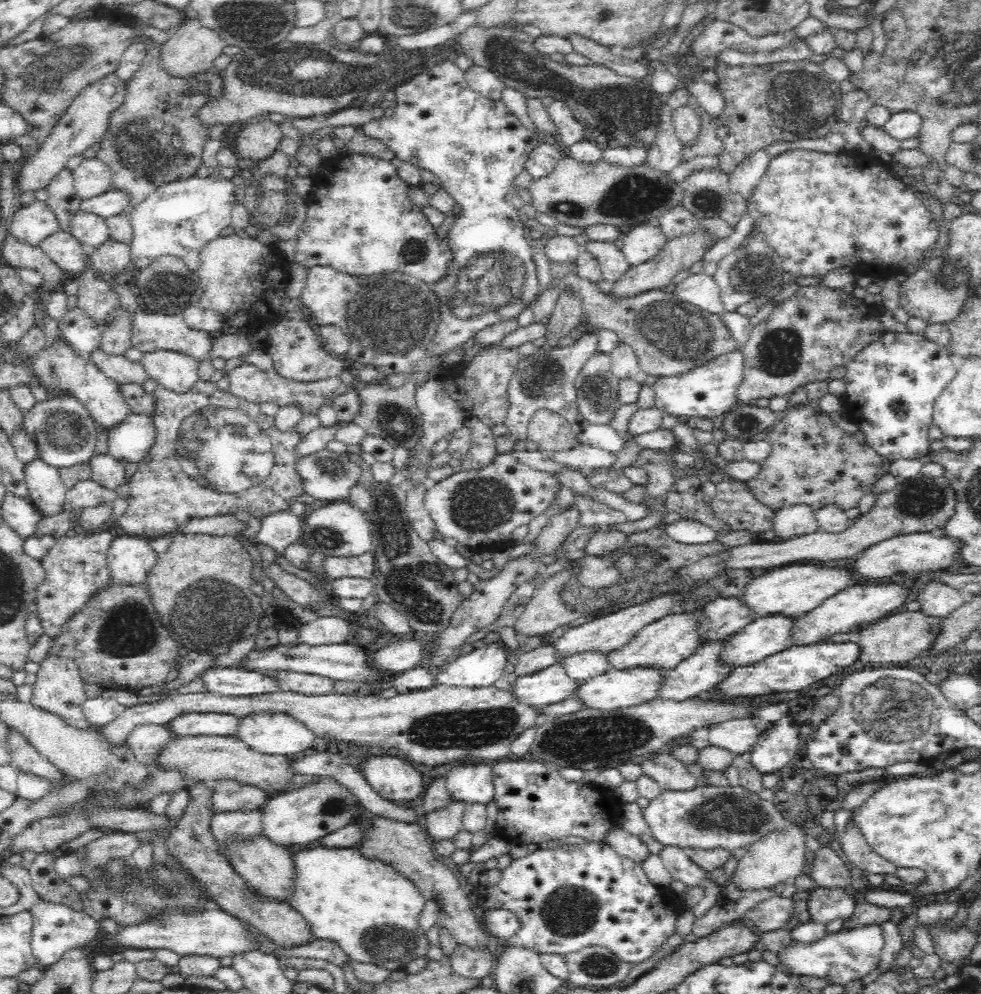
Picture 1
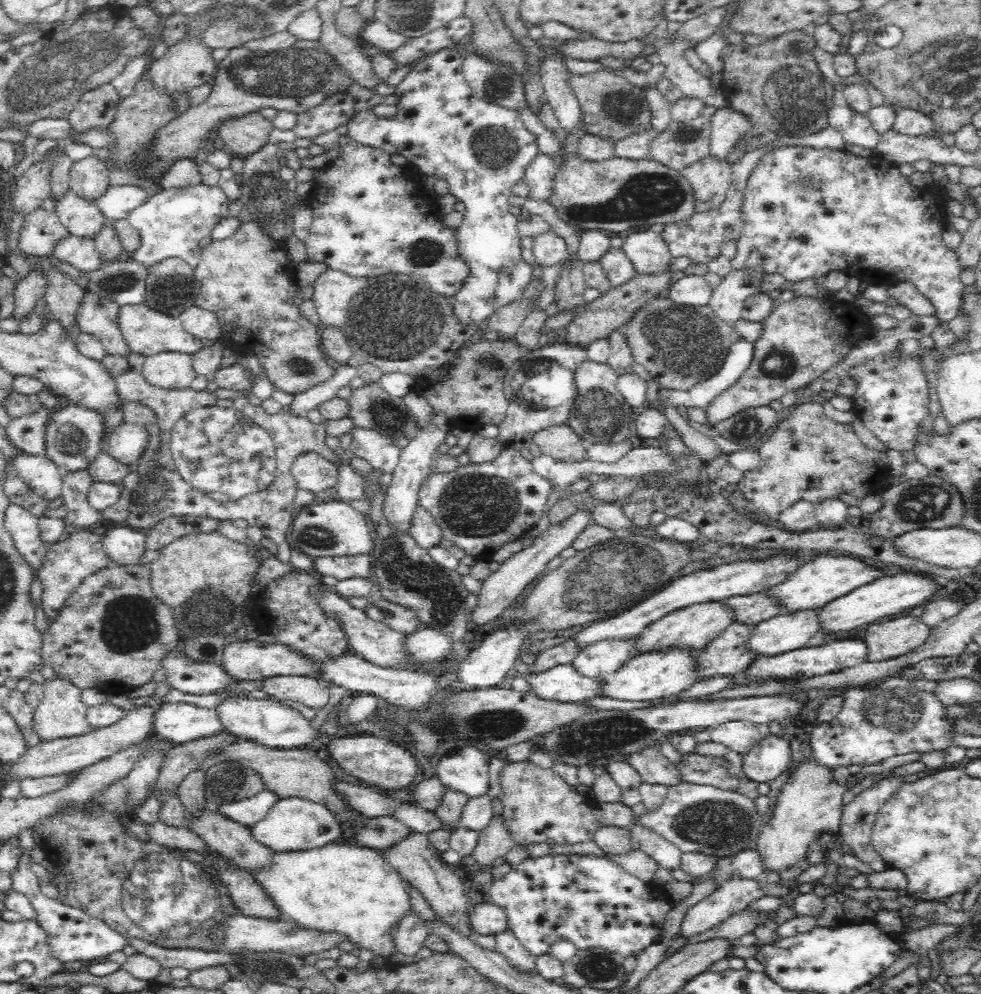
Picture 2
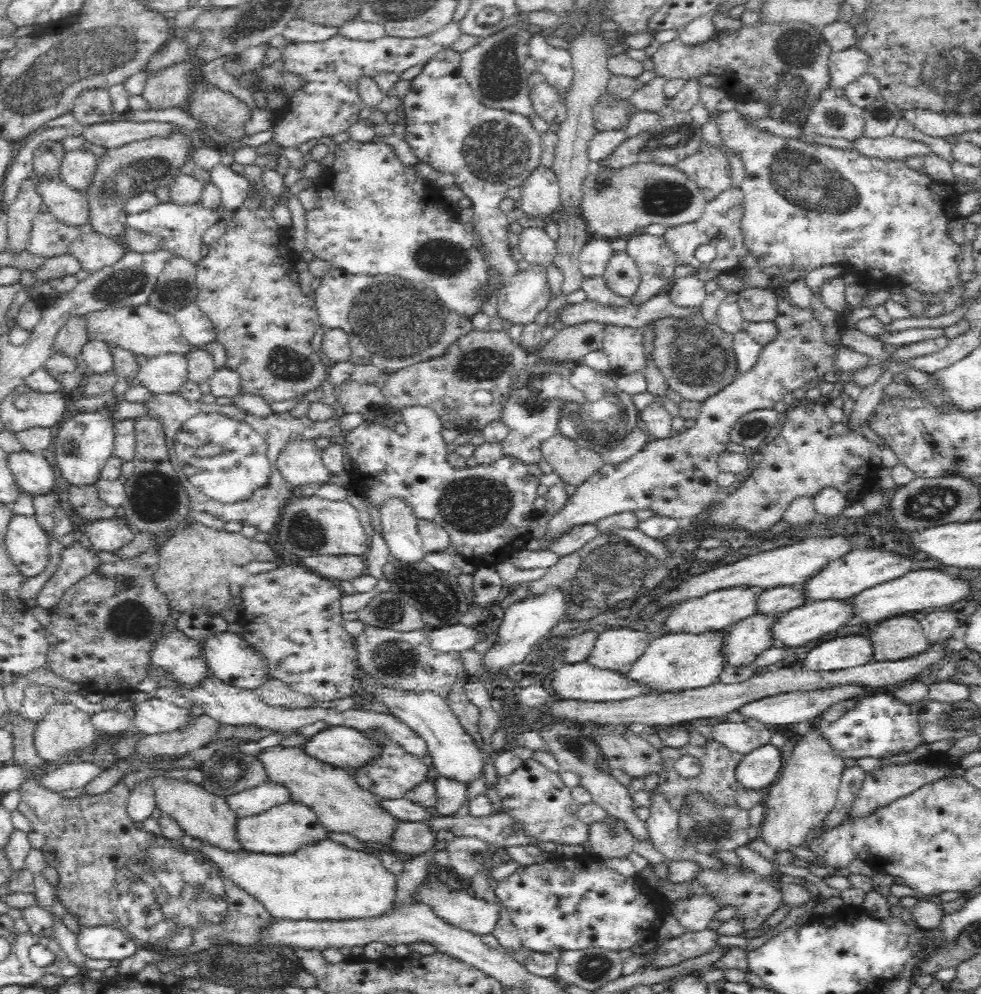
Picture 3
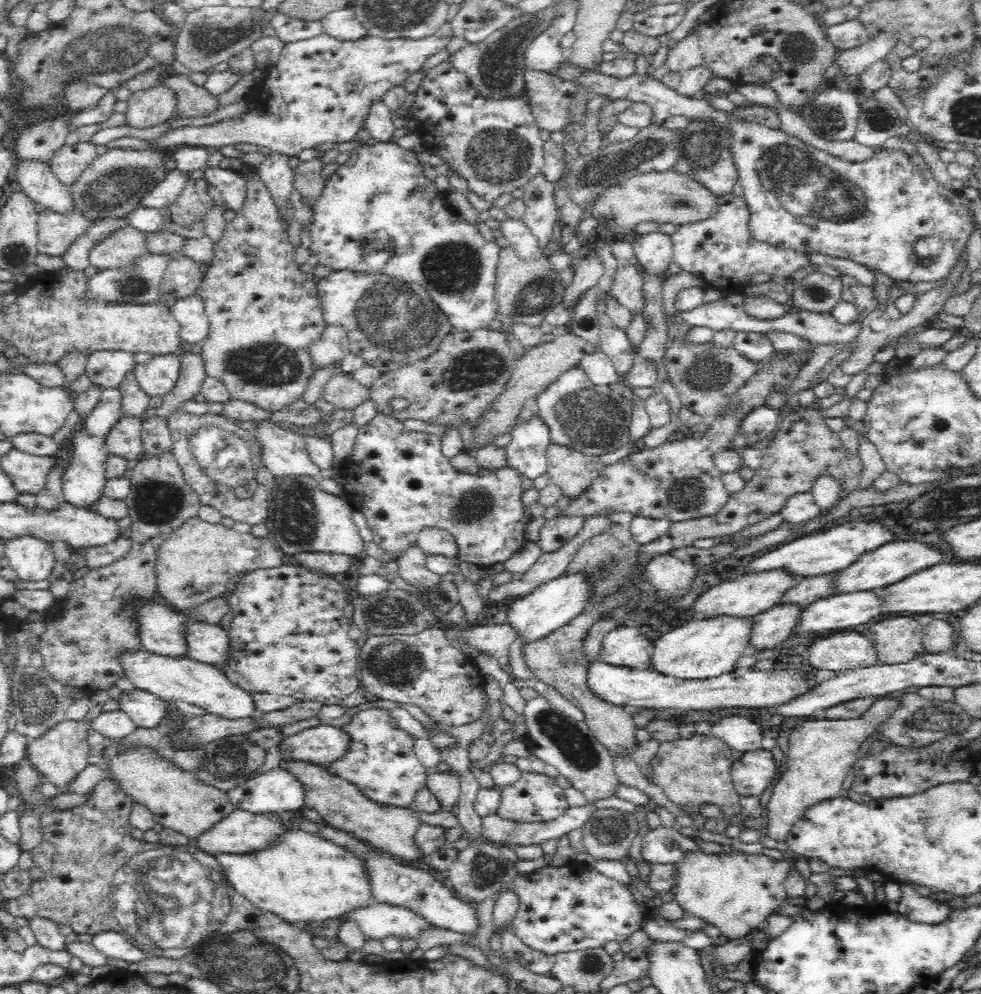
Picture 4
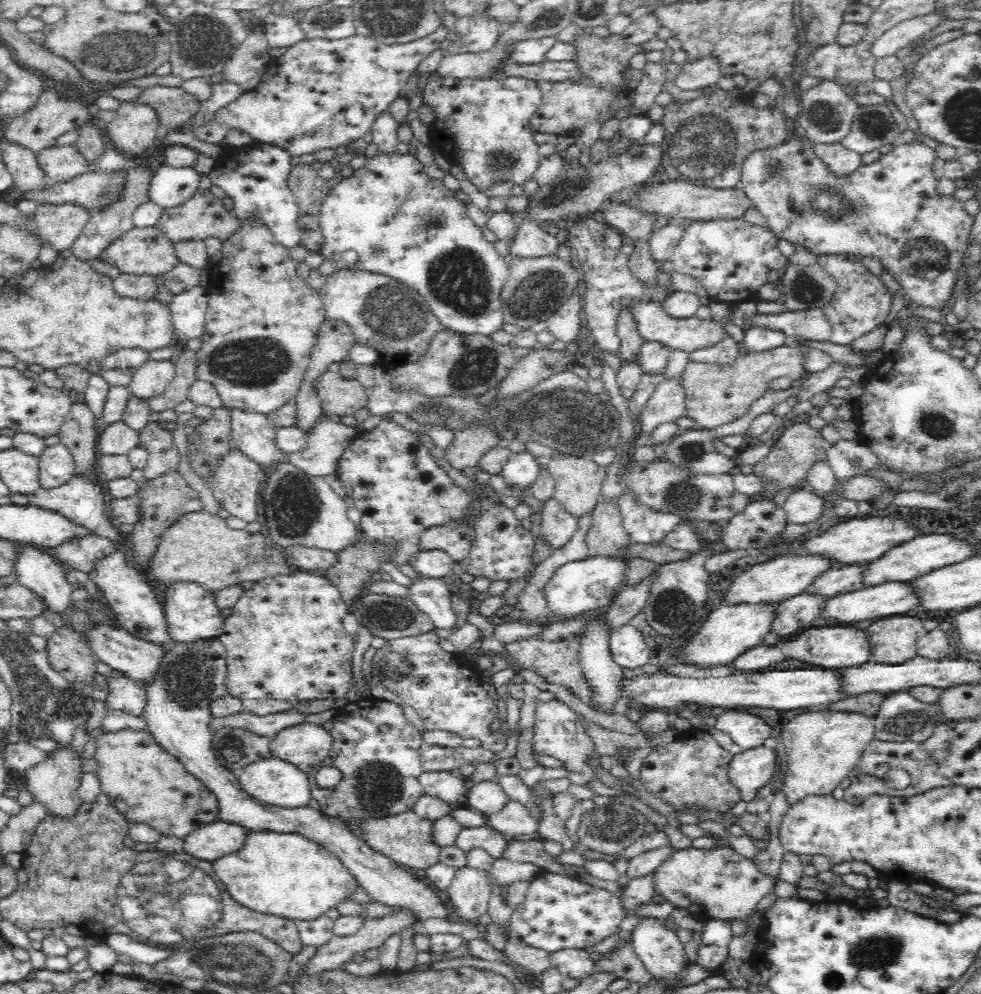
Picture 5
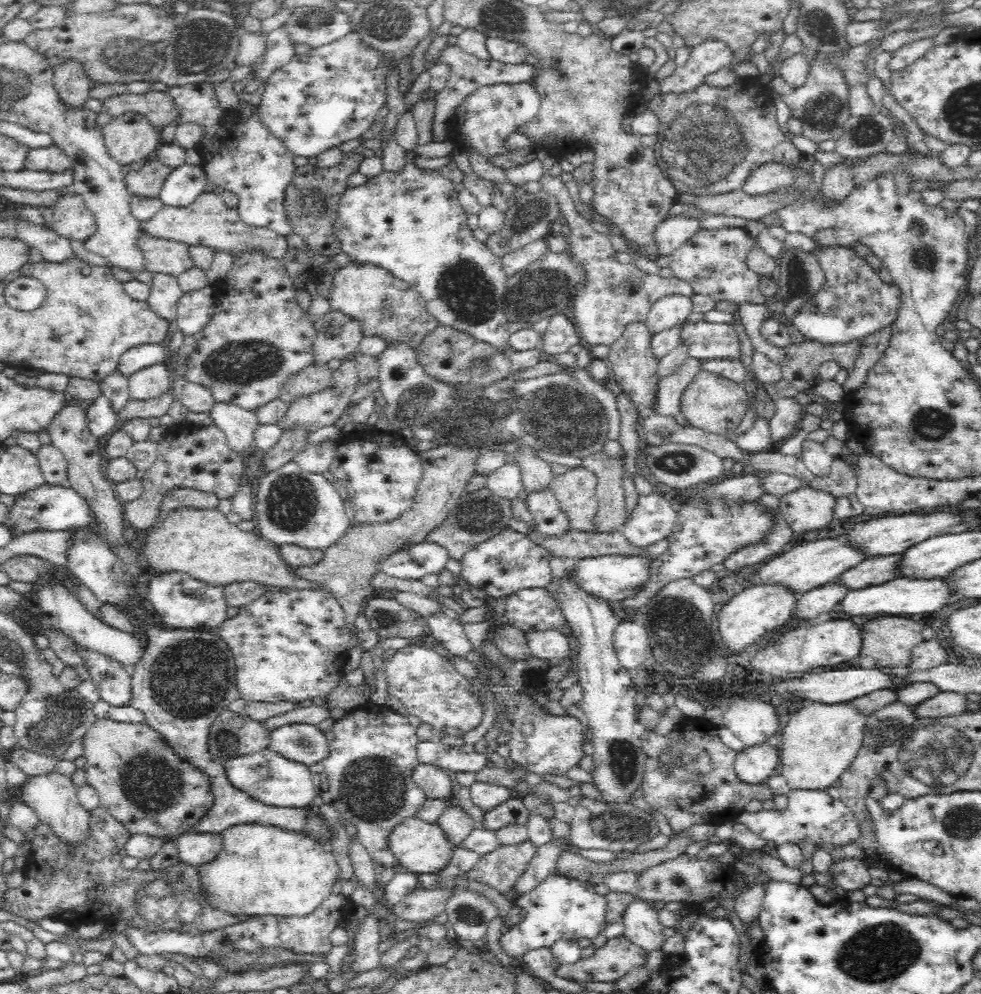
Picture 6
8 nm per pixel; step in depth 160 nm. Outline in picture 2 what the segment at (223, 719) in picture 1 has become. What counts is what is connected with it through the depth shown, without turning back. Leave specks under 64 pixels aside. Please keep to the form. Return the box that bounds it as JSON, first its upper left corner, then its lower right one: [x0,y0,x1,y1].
[154,702,224,746]

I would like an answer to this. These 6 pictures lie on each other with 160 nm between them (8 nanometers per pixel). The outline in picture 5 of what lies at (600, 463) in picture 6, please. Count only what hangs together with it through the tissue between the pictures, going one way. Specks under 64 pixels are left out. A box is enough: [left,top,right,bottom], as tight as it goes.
[585,501,632,559]

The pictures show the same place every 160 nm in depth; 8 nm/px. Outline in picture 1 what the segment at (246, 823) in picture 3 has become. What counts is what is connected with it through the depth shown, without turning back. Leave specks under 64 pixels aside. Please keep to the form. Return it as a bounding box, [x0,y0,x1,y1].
[262,777,356,846]

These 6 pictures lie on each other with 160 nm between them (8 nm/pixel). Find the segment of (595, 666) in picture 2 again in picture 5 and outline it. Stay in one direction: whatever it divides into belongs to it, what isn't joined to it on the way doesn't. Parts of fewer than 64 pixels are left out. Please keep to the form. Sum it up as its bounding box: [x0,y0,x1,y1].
[609,623,650,668]

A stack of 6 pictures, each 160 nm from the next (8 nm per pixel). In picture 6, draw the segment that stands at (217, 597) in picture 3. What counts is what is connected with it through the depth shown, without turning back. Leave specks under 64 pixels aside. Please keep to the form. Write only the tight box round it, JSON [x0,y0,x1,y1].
[142,507,321,589]

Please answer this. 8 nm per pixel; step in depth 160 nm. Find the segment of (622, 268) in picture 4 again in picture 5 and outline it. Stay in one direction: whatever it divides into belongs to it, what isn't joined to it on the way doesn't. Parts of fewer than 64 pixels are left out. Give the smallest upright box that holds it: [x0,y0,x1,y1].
[629,301,726,352]

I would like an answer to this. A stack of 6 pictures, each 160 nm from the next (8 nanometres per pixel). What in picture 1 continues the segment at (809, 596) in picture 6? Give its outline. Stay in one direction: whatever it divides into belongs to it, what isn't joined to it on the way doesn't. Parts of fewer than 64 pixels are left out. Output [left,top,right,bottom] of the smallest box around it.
[657,642,735,702]

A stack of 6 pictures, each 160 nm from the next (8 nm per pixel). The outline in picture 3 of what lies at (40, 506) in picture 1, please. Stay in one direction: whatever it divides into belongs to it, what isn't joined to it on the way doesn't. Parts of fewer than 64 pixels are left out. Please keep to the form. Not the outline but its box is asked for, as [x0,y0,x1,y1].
[7,449,58,497]

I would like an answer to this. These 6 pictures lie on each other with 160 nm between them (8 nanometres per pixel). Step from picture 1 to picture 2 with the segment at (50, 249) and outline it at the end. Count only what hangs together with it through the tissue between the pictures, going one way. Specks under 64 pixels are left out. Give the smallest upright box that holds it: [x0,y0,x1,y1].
[52,237,104,274]

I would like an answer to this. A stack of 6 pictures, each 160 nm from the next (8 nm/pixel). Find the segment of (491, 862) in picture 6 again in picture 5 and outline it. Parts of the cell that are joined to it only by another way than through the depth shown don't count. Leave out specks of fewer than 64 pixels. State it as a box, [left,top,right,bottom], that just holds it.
[502,838,617,891]

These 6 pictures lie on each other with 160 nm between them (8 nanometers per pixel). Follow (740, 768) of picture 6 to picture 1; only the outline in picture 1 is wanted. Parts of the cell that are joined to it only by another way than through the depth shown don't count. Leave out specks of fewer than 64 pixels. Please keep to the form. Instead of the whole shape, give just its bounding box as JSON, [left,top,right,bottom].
[750,716,800,775]

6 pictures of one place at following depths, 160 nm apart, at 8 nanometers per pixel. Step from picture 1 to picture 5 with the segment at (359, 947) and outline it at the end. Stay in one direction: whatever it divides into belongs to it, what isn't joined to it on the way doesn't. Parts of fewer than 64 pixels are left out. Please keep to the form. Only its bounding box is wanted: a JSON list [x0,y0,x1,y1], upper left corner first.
[211,831,358,919]

